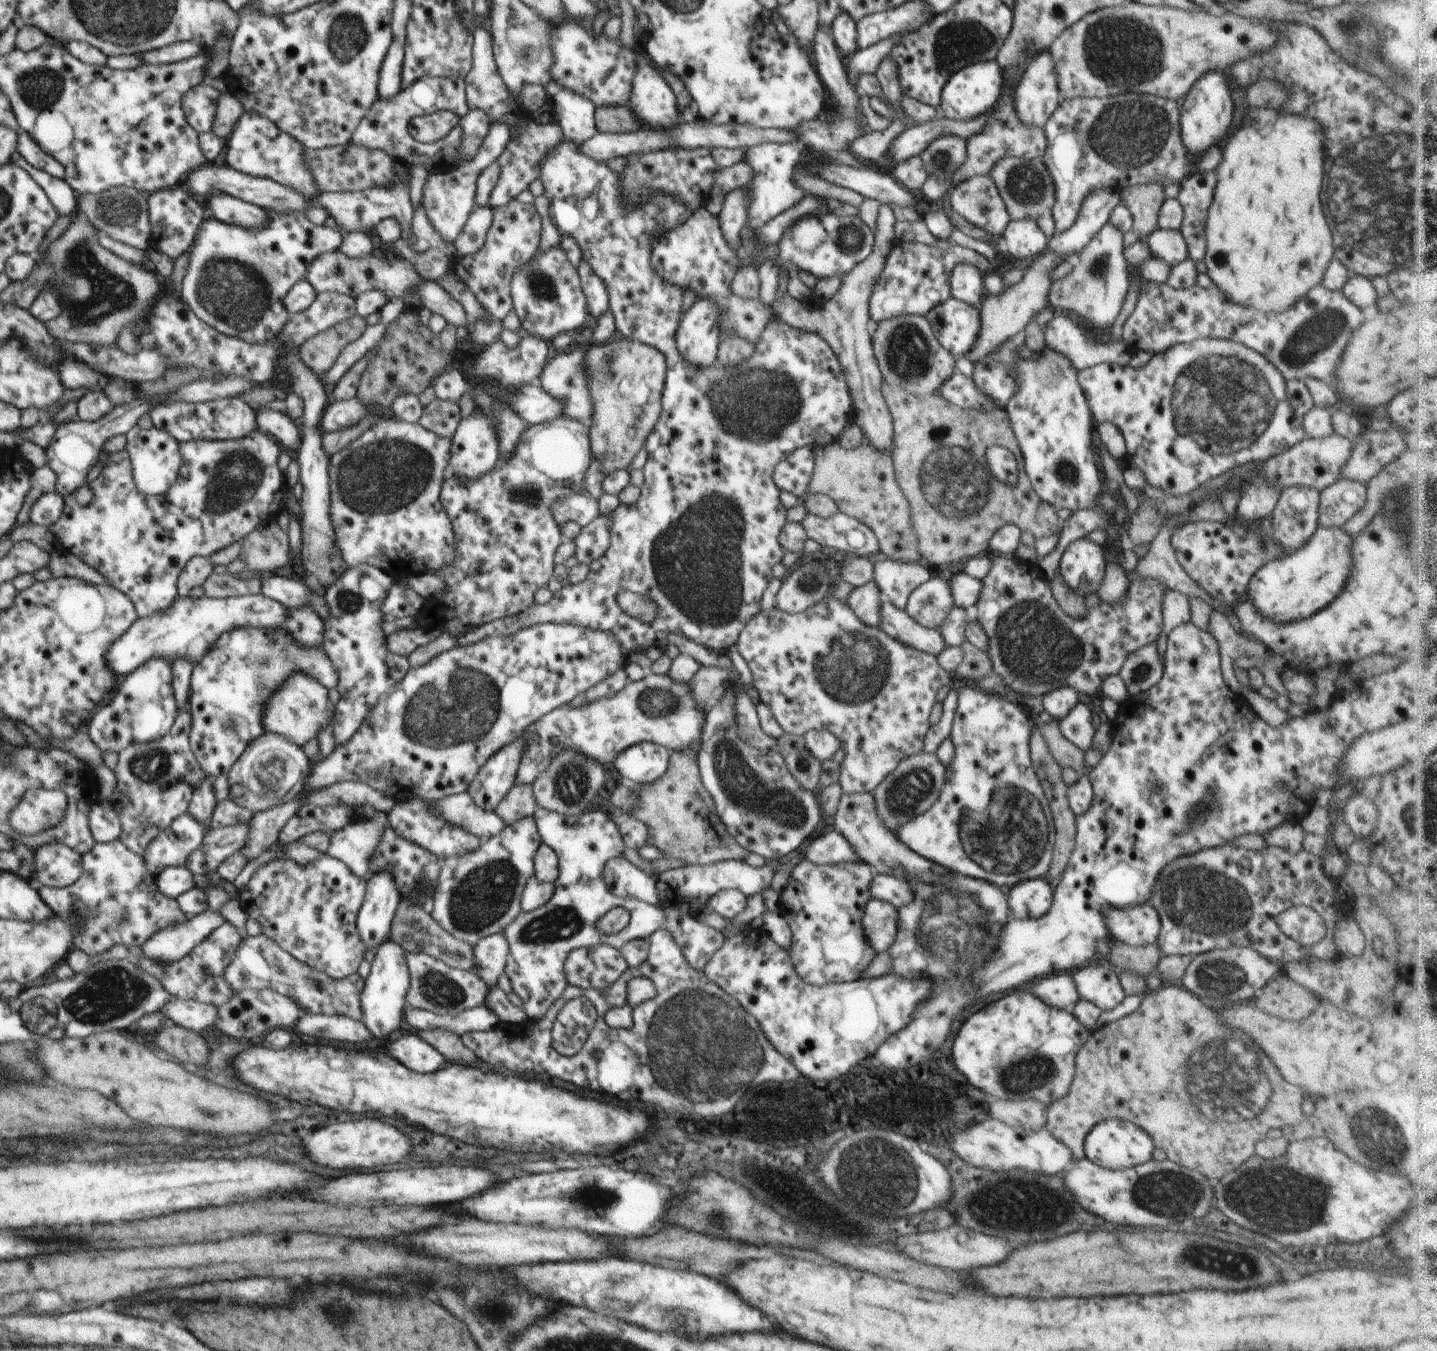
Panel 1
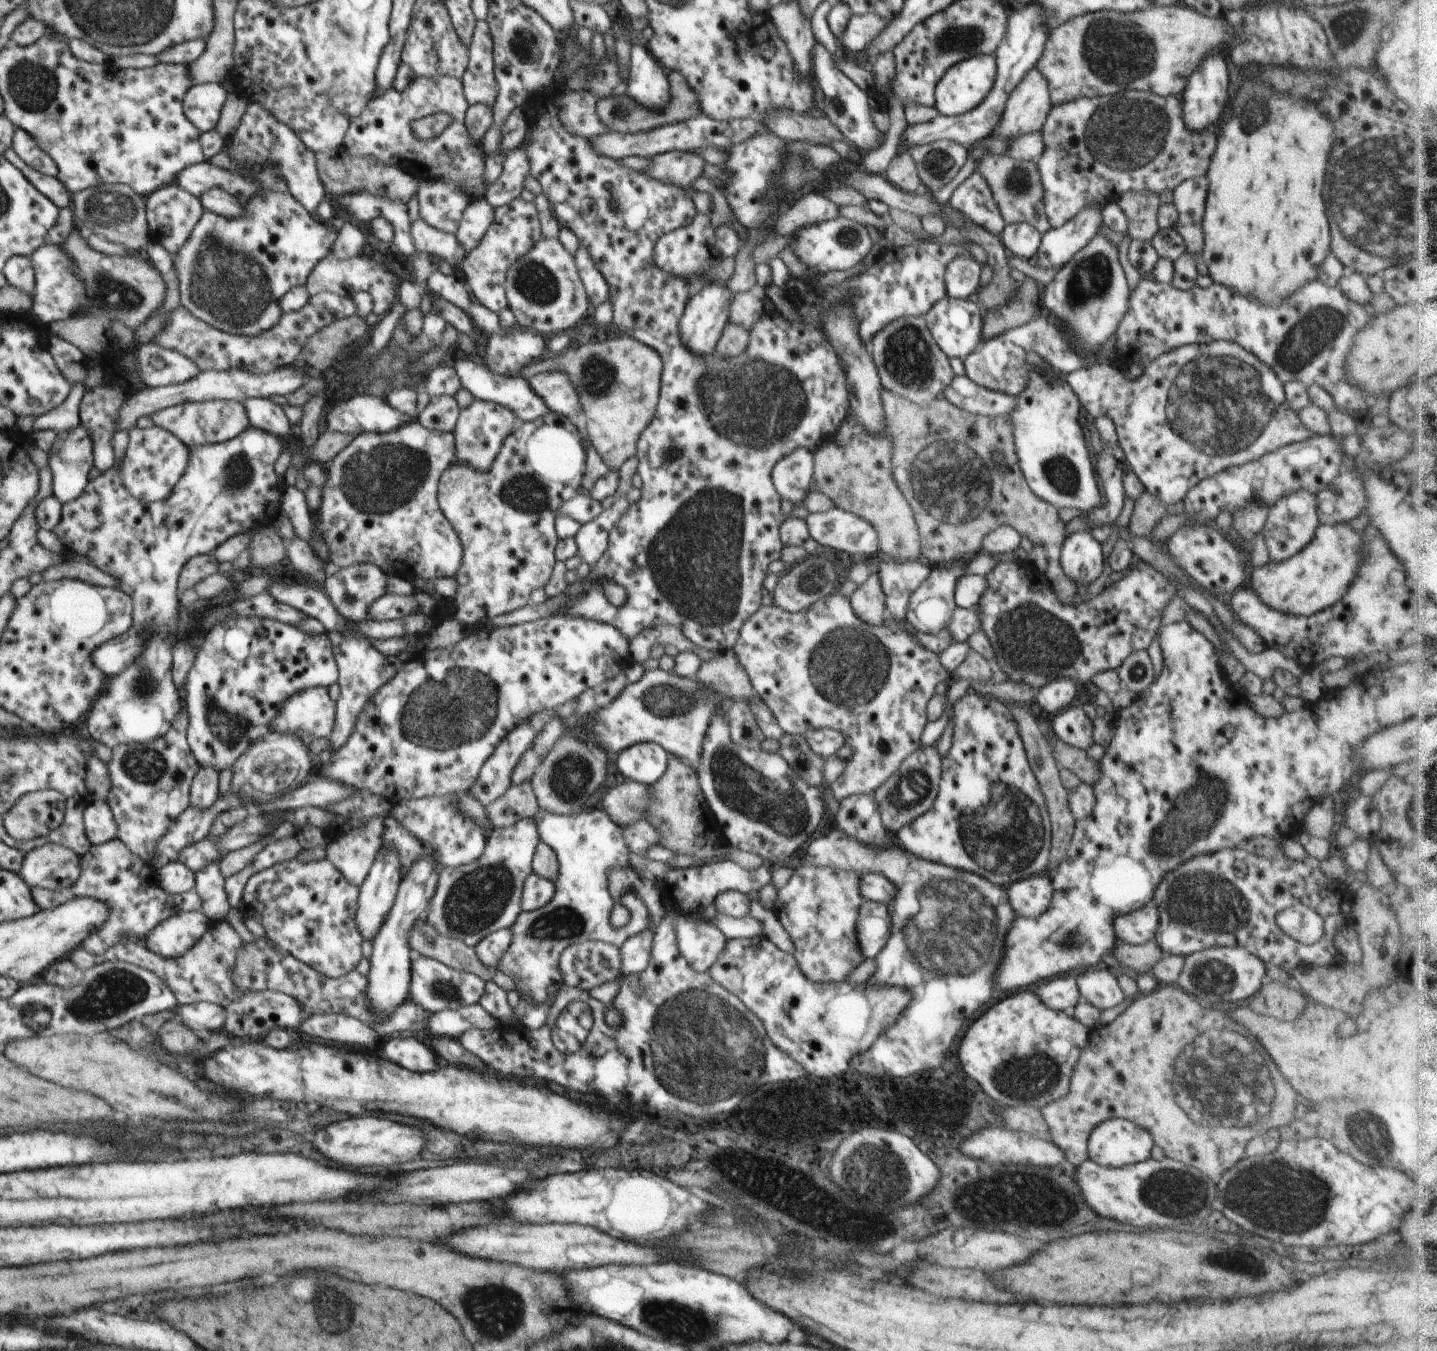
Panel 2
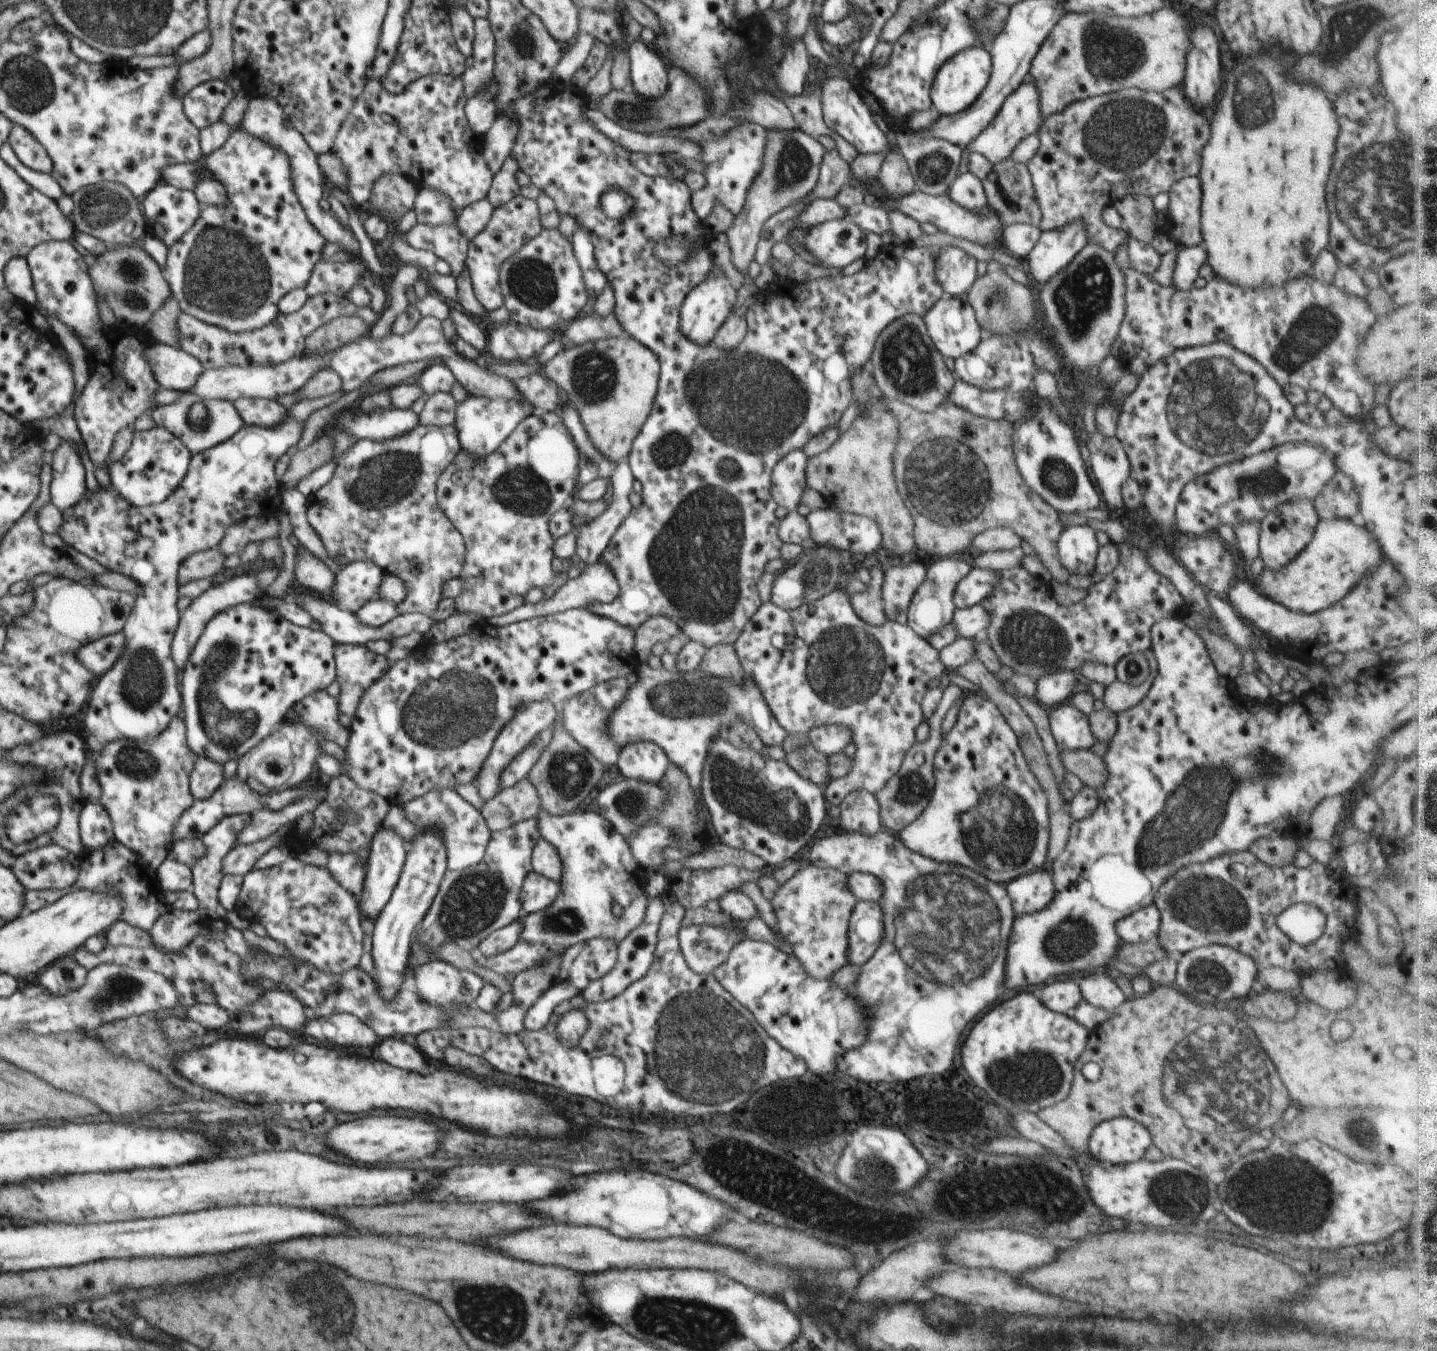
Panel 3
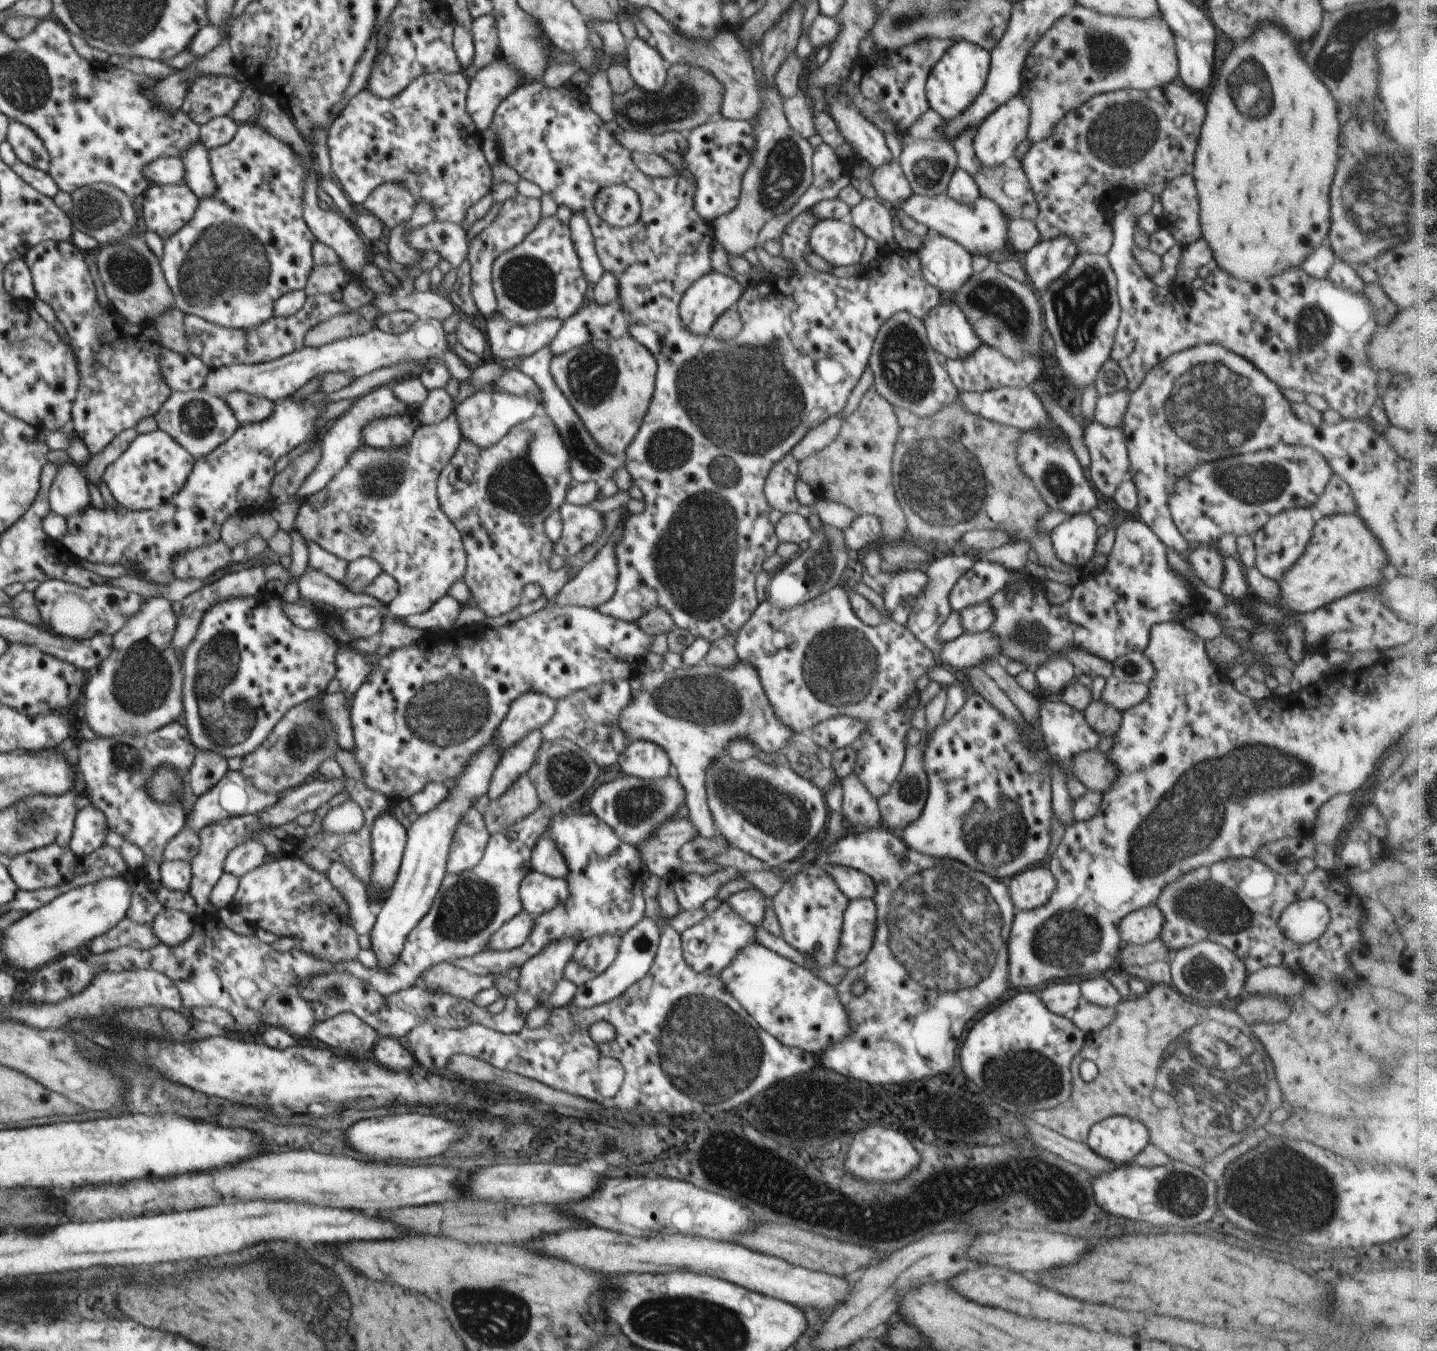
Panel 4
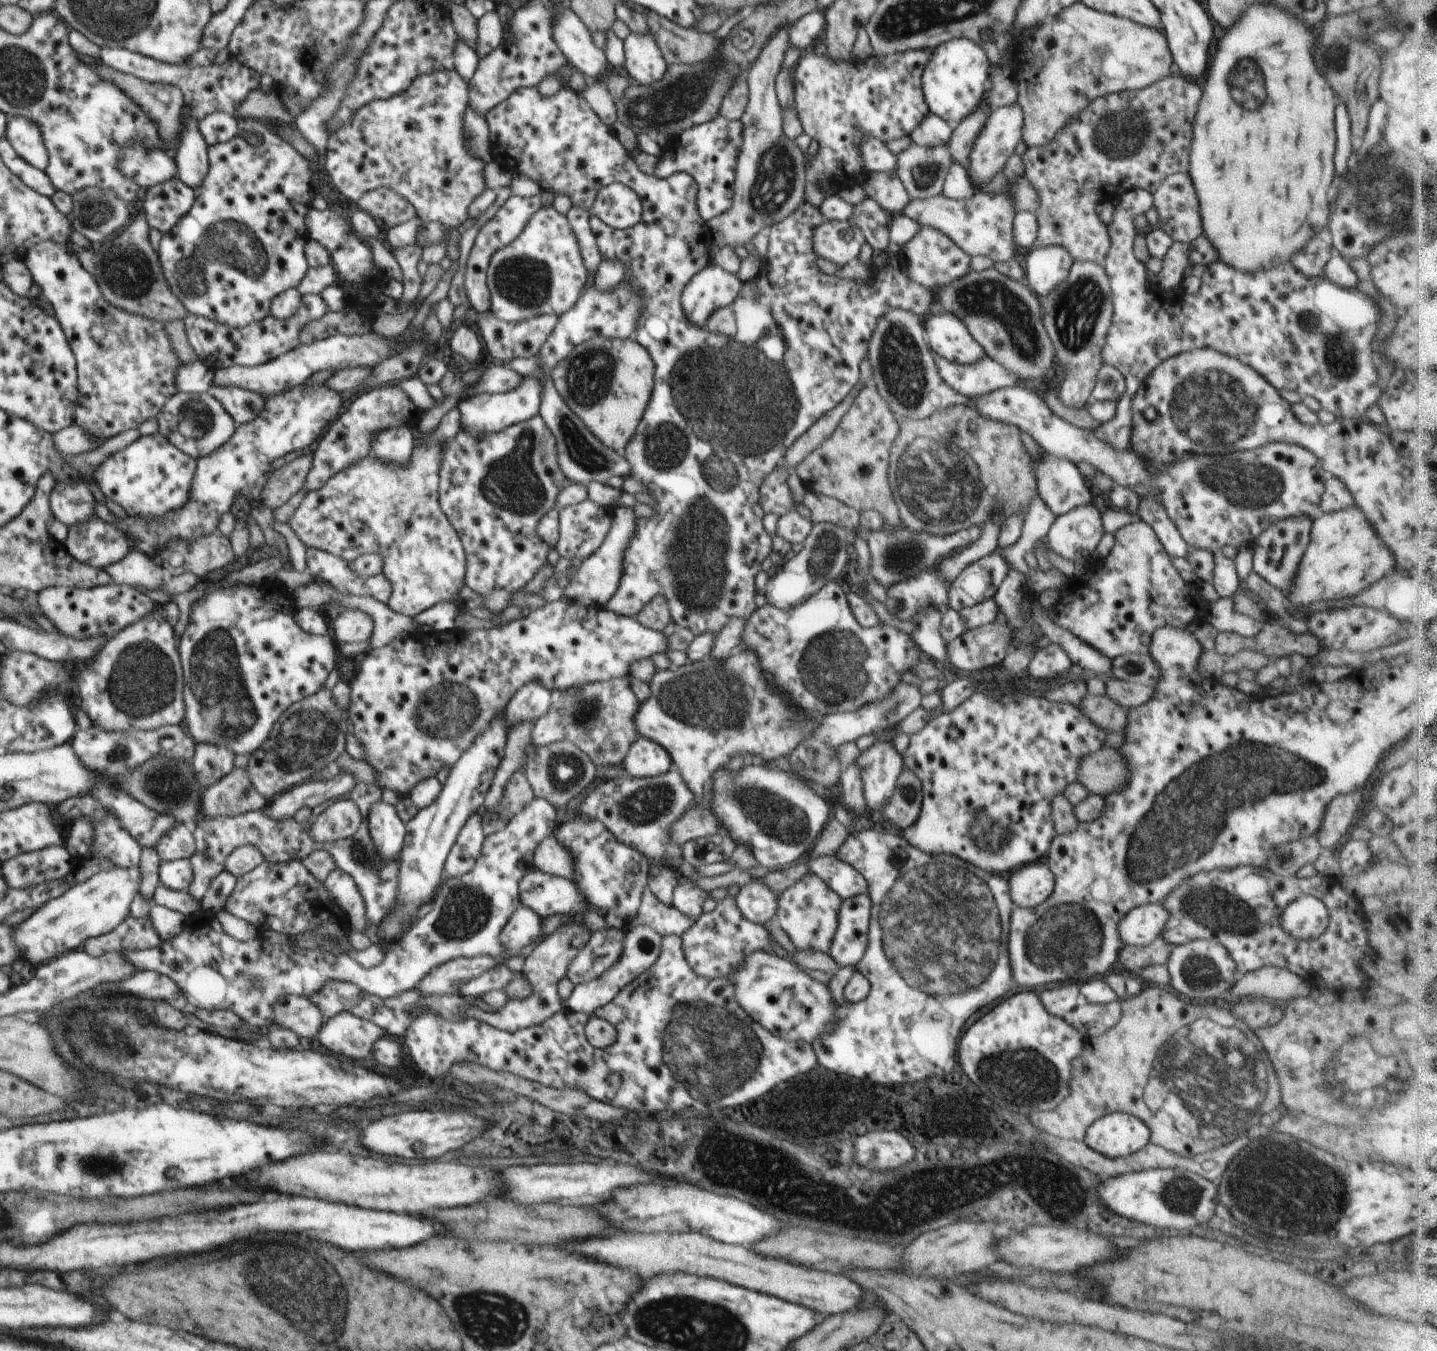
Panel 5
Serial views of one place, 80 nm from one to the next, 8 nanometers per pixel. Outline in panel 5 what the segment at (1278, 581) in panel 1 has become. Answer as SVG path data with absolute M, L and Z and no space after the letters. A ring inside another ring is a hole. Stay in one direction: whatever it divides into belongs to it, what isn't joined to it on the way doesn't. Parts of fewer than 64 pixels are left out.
M1359 507L1328 512L1312 522L1309 544L1290 584L1286 603L1302 608L1313 602L1352 597L1395 570L1396 558Z

